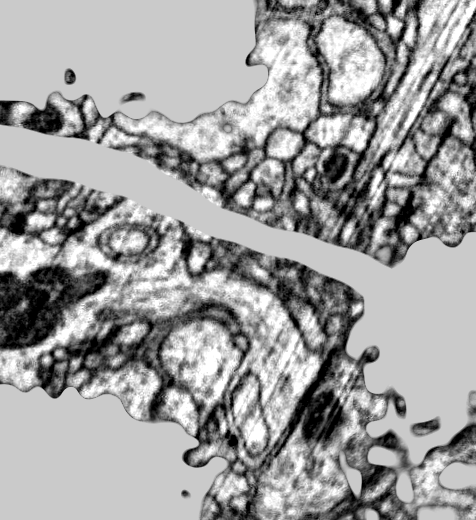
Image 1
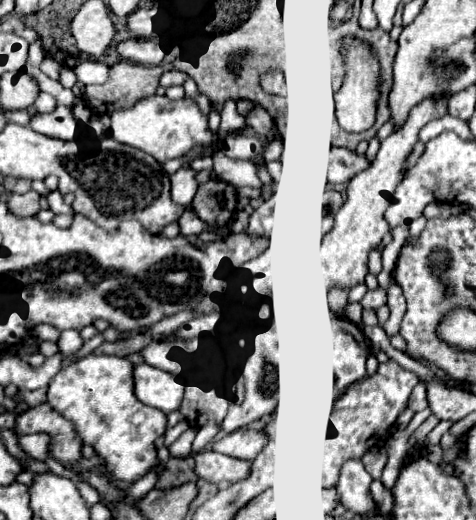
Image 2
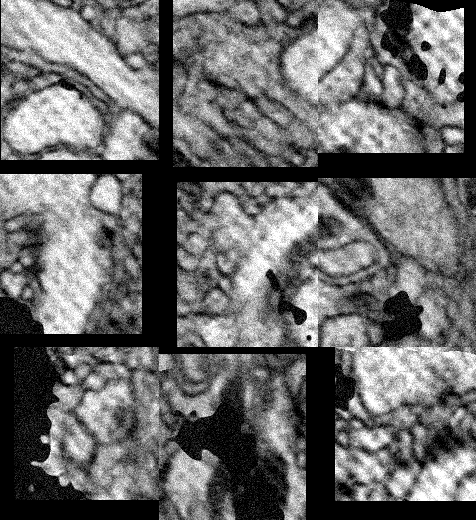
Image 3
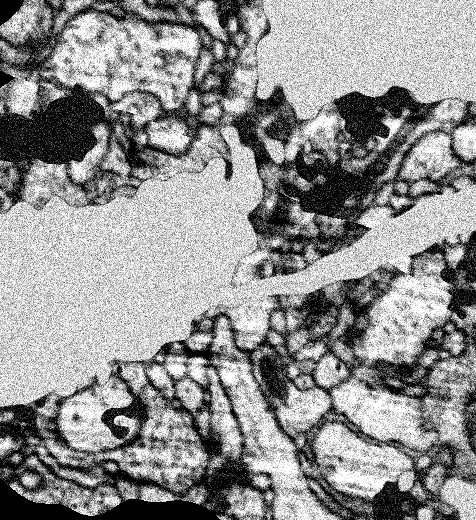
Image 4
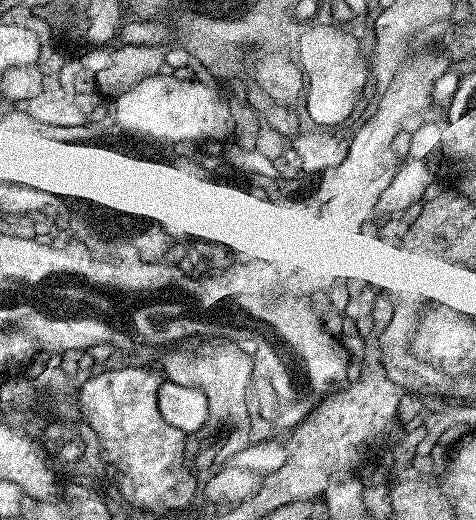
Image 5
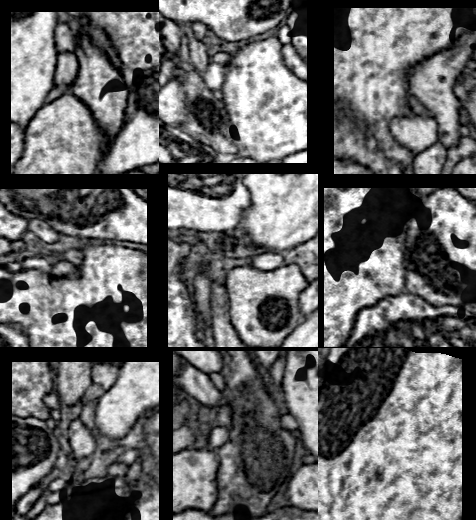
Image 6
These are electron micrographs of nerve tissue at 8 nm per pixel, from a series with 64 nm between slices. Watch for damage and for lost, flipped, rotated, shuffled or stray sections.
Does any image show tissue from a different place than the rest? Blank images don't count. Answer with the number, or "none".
6

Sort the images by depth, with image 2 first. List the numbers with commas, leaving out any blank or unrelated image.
2, 5, 4, 3, 1

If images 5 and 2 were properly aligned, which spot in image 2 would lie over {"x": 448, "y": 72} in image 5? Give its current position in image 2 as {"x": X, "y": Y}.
{"x": 469, "y": 90}

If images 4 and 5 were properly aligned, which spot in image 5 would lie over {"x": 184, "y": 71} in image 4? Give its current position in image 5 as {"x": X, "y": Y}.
{"x": 123, "y": 381}

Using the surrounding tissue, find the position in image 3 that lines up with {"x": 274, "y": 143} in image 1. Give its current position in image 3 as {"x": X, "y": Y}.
{"x": 104, "y": 204}

